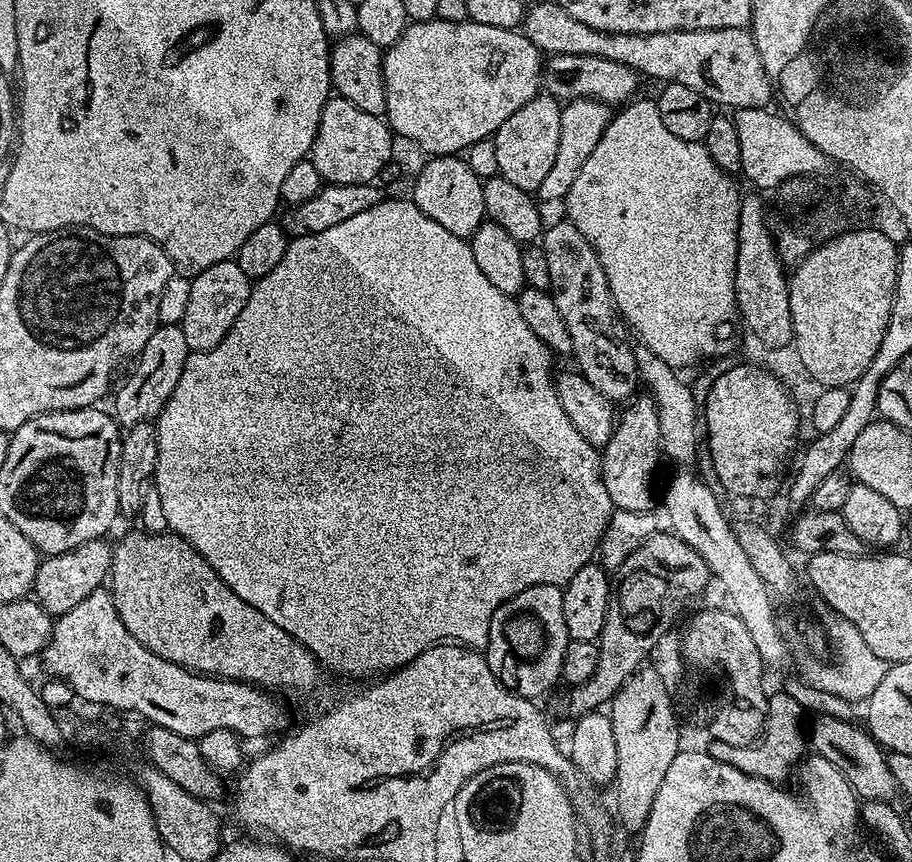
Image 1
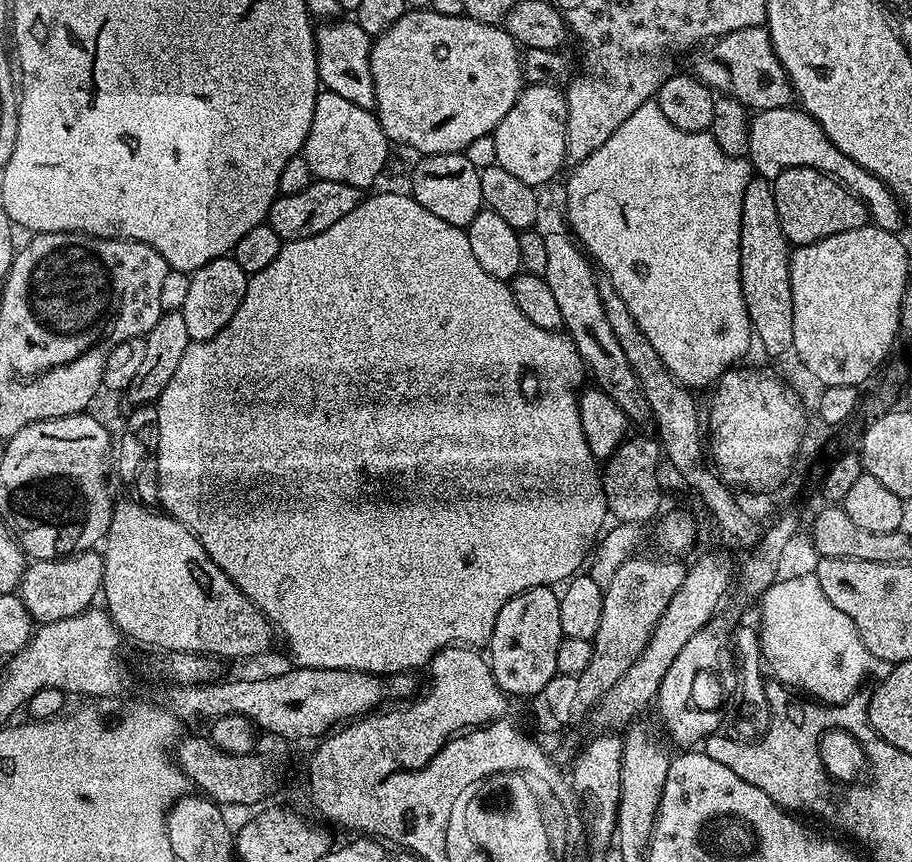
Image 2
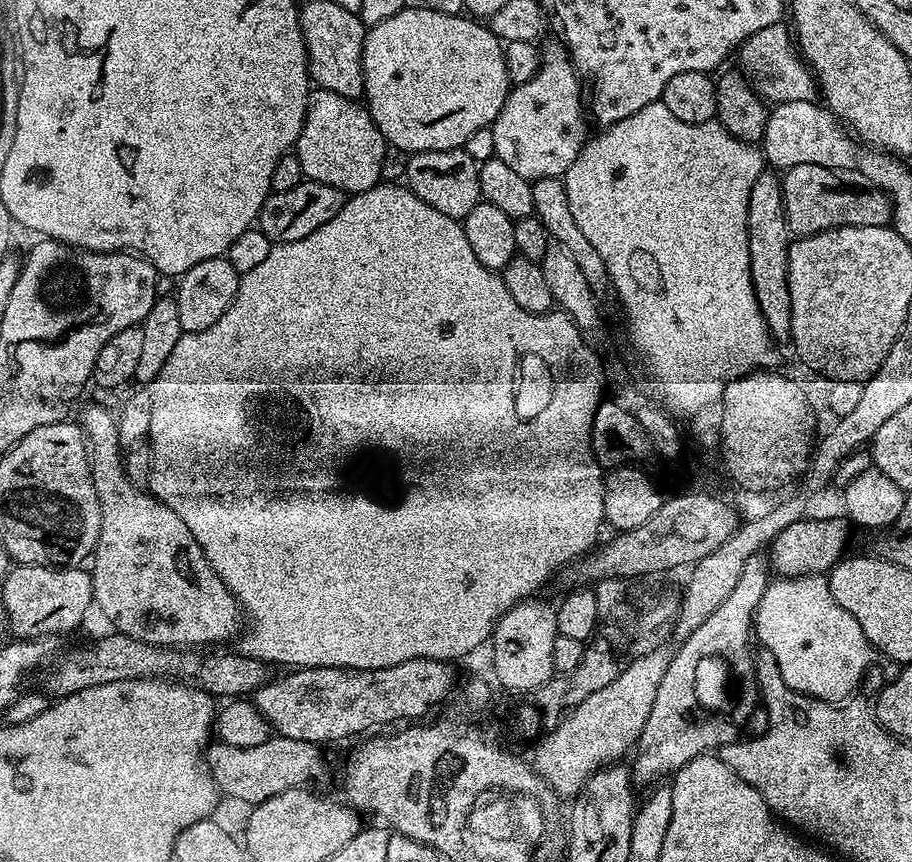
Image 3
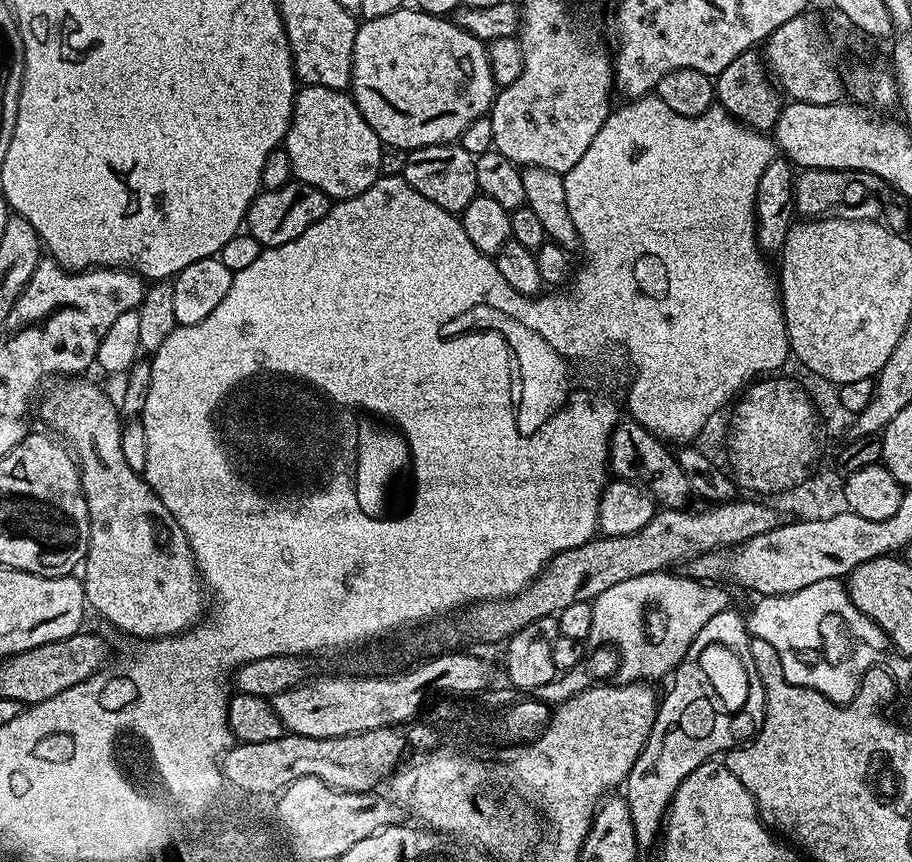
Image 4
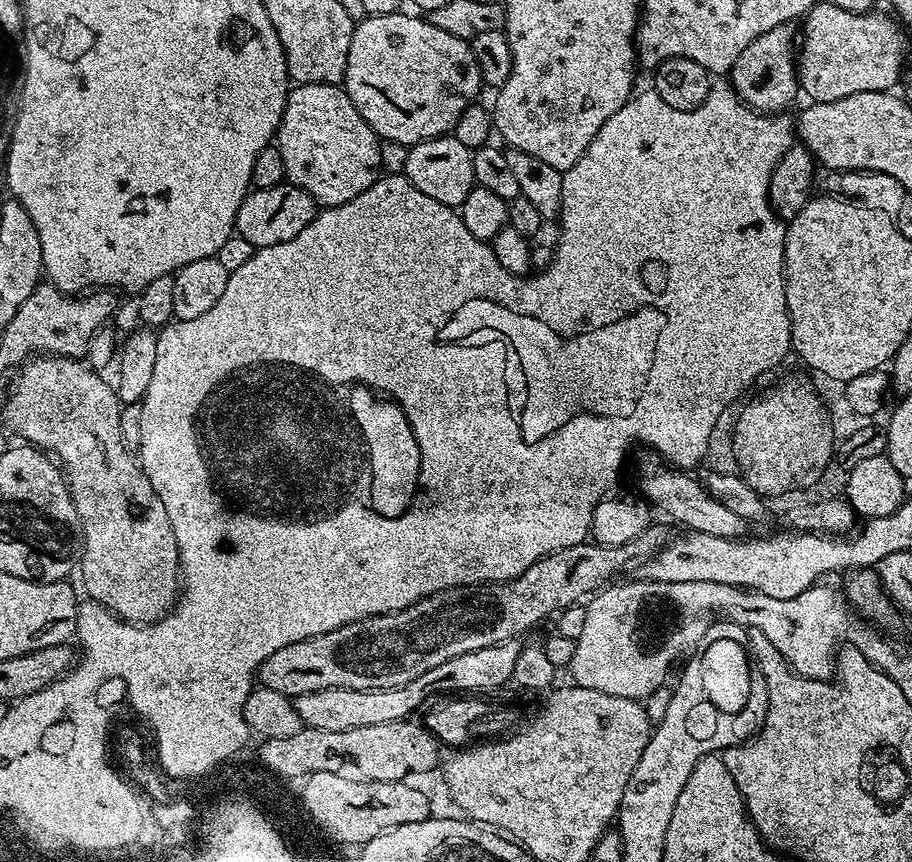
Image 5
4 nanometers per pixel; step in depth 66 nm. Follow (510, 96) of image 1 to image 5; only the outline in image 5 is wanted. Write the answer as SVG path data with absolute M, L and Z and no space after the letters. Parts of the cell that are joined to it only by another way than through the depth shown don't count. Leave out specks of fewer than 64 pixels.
M401 10L394 14L382 14L381 16L365 15L353 27L352 37L350 38L350 54L346 54L346 74L342 87L344 93L350 98L350 102L354 102L358 114L362 114L362 118L376 131L376 135L381 140L393 140L411 146L421 144L423 140L433 140L439 136L449 135L455 129L458 118L462 118L466 109L479 97L476 95L479 94L480 88L482 89L482 81L478 70L478 62L474 58L472 45L469 41L454 38L454 34L450 34L446 30L438 30L438 26L434 26L423 15Z

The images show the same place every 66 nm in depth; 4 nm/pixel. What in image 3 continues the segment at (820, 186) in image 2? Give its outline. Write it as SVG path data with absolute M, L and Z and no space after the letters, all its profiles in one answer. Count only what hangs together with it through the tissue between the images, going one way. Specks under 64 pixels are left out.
M802 163L783 171L784 221L787 231L795 237L813 236L826 229L842 226L882 226L887 227L892 220L891 200L884 192L867 190L854 192L834 186L840 179L830 168L817 166L814 163Z

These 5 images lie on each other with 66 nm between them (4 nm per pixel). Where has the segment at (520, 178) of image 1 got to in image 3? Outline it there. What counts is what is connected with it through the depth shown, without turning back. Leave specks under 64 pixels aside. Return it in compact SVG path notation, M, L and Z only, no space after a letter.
M560 42L548 49L545 47L534 78L509 91L498 118L492 123L495 159L506 162L506 166L530 182L551 176L563 177L583 150L589 135L584 125L586 96L580 93L580 83L581 77L572 64L567 47Z

